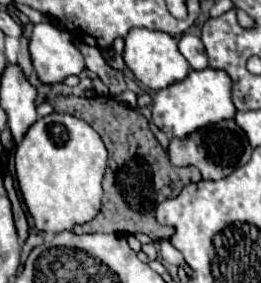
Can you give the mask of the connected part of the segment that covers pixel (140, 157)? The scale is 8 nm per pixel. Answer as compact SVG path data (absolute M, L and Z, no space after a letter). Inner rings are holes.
M96 95L92 99L86 97L54 97L48 99L54 105L54 111L58 113L70 113L82 121L86 121L88 125L92 125L96 129L96 133L102 137L106 149L108 149L108 169L102 181L104 187L104 197L102 197L102 209L100 213L88 221L86 225L76 225L74 233L146 233L152 241L160 241L160 239L170 239L174 235L172 227L162 227L156 221L156 205L164 201L164 177L166 177L166 199L174 199L184 185L188 185L190 181L196 183L200 181L200 171L196 167L174 167L170 165L170 157L168 153L162 149L162 145L156 141L156 137L152 135L148 121L142 113L138 113L138 109L132 109L128 105L122 105L120 101L116 101L114 97L104 97L104 95Z

